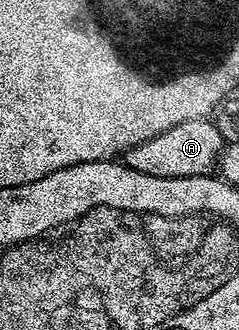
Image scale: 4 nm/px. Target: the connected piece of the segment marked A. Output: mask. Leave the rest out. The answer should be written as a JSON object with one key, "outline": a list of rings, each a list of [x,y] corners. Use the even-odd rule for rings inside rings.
{"outline":[[[209,117],[187,119],[167,127],[159,135],[147,139],[132,147],[123,154],[123,163],[128,169],[143,171],[143,175],[156,177],[204,177],[218,168],[223,138],[216,120]]]}

